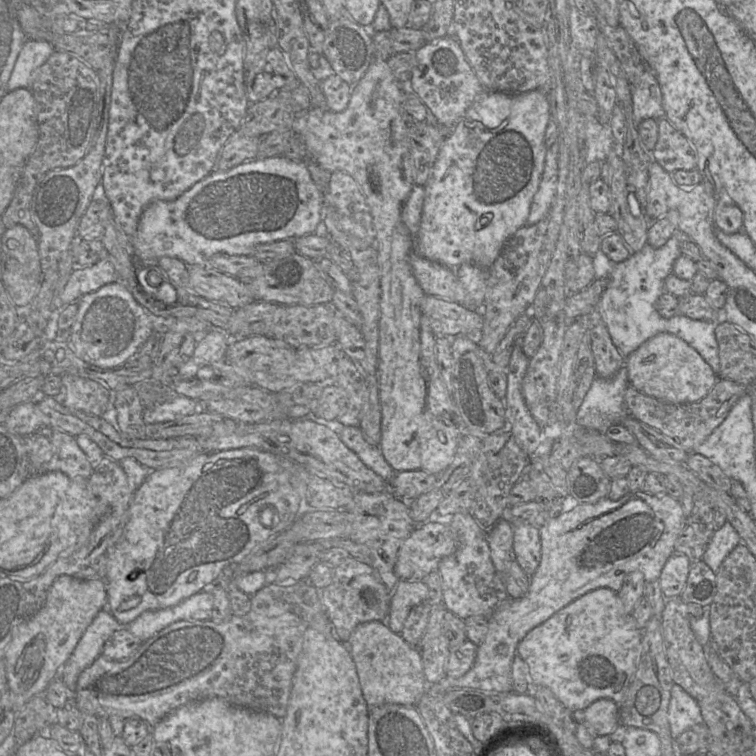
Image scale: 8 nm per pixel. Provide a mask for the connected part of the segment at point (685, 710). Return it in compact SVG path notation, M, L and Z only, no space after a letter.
M675 683L671 689L668 721L673 741L693 726L704 724L698 702Z

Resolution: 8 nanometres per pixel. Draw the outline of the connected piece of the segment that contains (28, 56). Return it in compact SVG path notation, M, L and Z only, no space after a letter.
M29 39L22 46L7 83L7 90L30 88L34 73L57 51L49 41Z

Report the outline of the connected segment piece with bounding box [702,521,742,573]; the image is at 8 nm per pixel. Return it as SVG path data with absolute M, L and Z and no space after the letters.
M726 521L713 533L702 560L716 573L724 559L741 541L738 532Z

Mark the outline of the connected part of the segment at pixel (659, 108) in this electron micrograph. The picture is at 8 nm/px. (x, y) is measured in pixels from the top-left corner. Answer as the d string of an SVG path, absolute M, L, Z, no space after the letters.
M646 65L638 82L630 84L633 105L633 121L637 125L647 118L659 120L665 117L662 91L655 73Z

